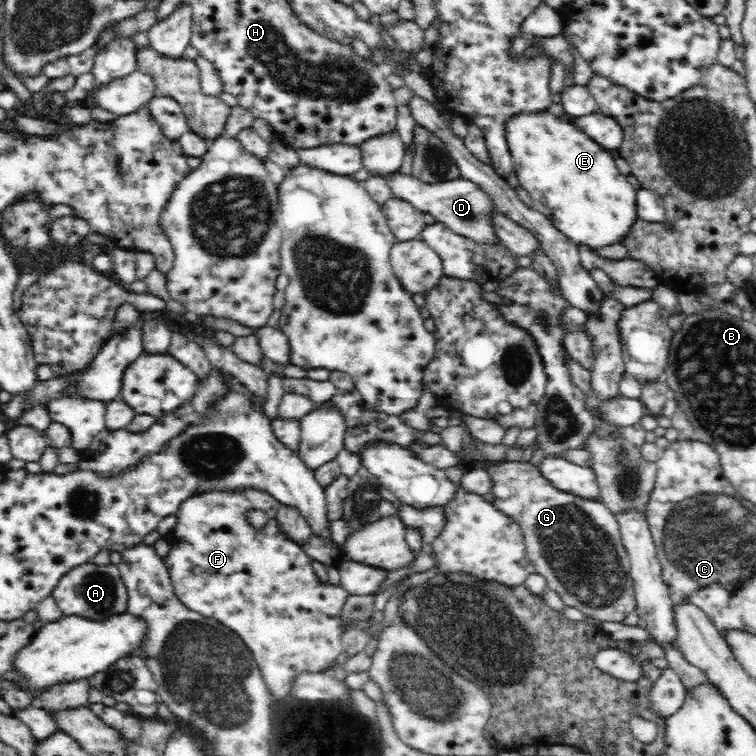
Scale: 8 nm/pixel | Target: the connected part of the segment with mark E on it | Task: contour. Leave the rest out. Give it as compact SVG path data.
M518 109L505 116L502 127L504 127L504 141L508 147L516 176L520 181L521 187L529 193L532 201L534 201L532 208L546 215L556 228L574 239L581 247L587 246L587 248L590 248L591 246L600 246L613 242L618 244L619 238L627 231L627 228L631 226L632 221L636 220L637 216L636 211L634 211L636 191L634 186L626 181L626 175L622 174L616 167L616 162L614 161L616 154L600 145L596 140L593 140L583 128L575 124L572 117L568 115L556 116L554 112L550 112L548 109Z

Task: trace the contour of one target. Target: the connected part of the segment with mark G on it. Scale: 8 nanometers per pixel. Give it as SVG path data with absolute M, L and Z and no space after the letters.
M503 461L488 471L494 479L494 503L520 521L528 555L535 563L536 573L546 579L547 589L556 591L567 606L582 611L599 624L620 622L629 613L634 613L637 601L629 572L630 556L623 544L618 516L600 497L585 497L554 488L530 462Z

